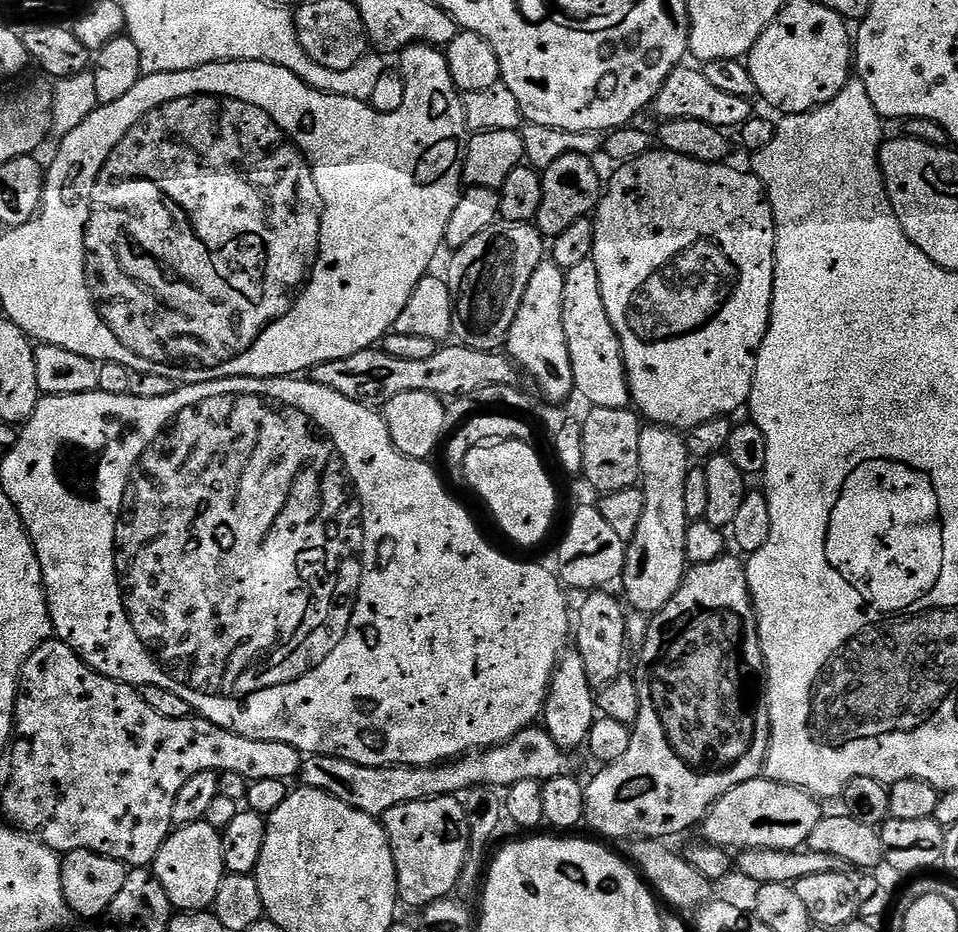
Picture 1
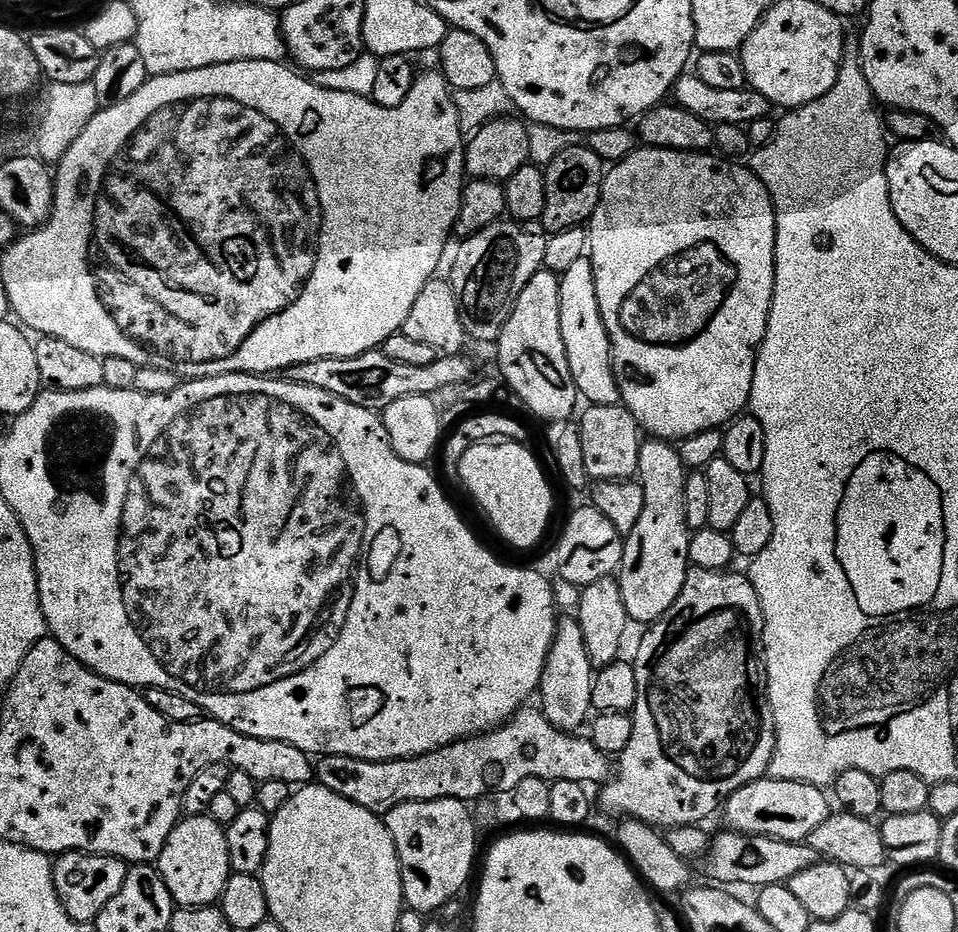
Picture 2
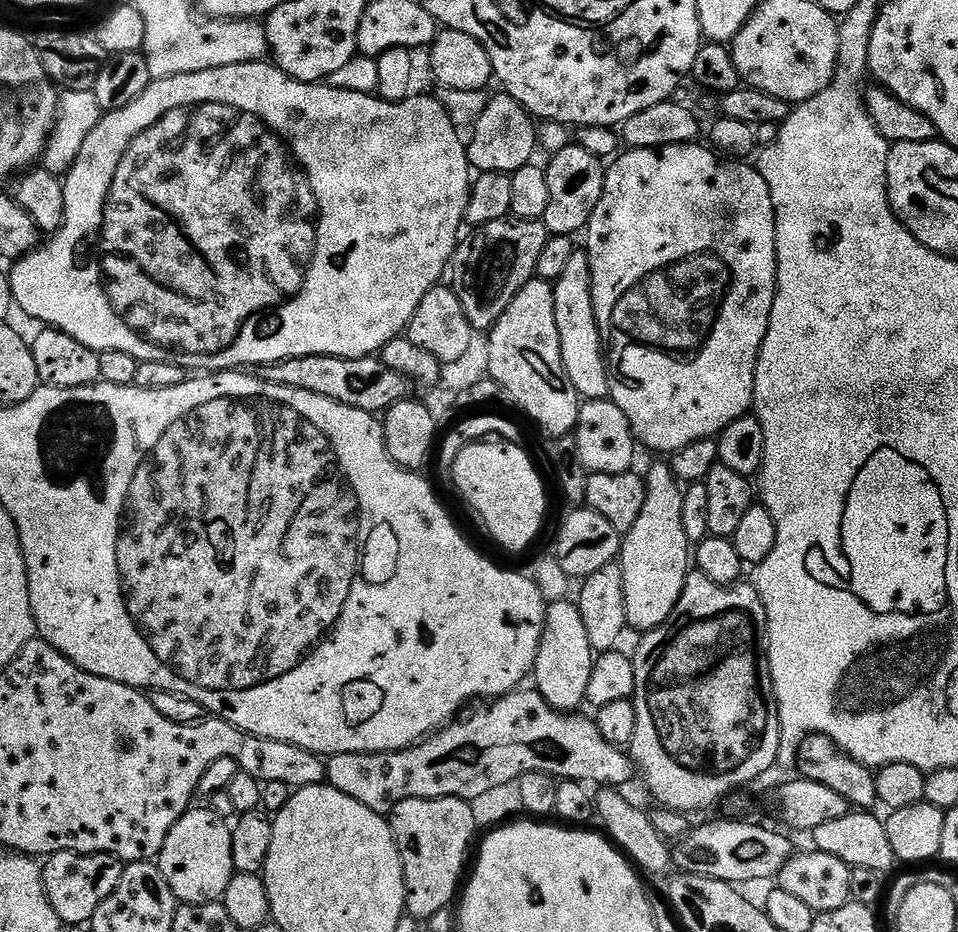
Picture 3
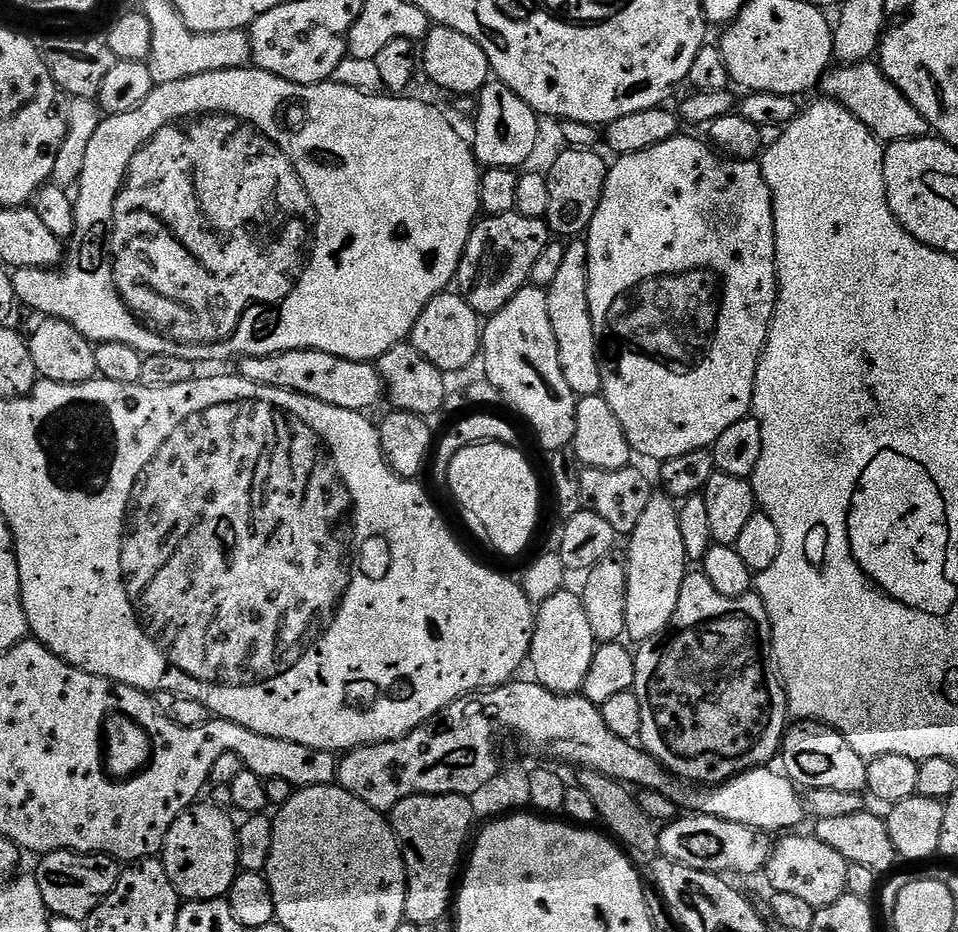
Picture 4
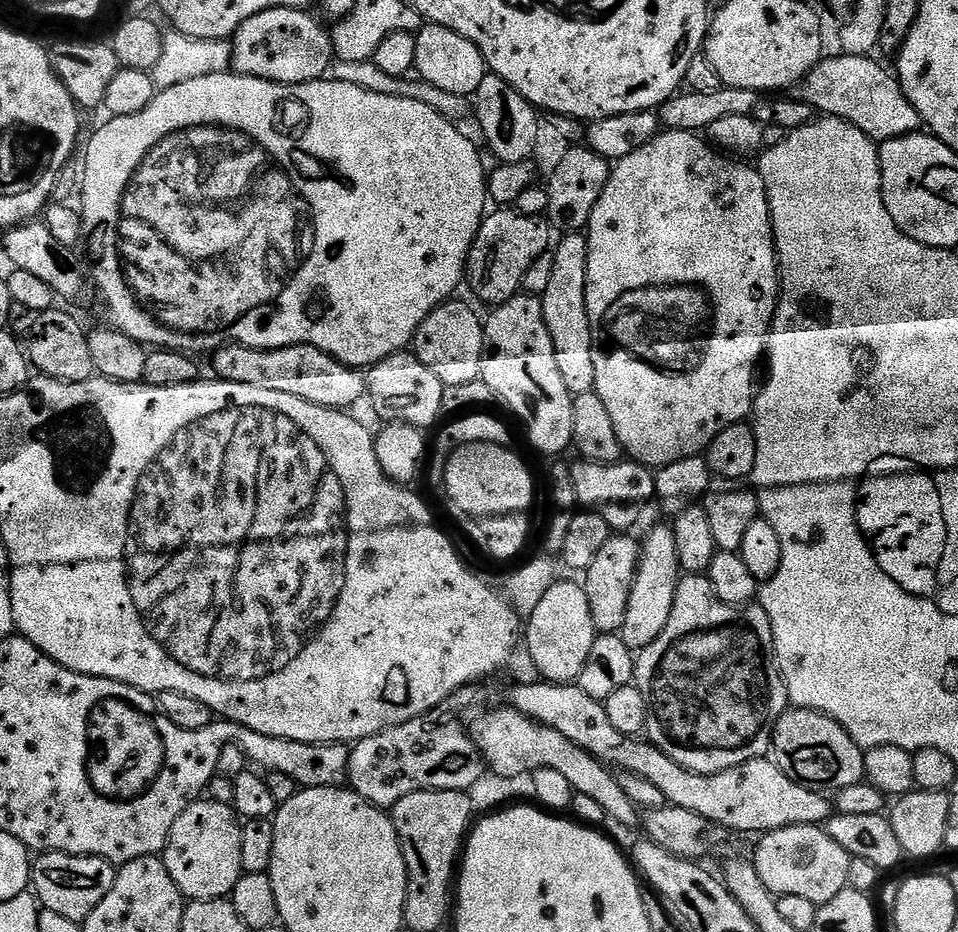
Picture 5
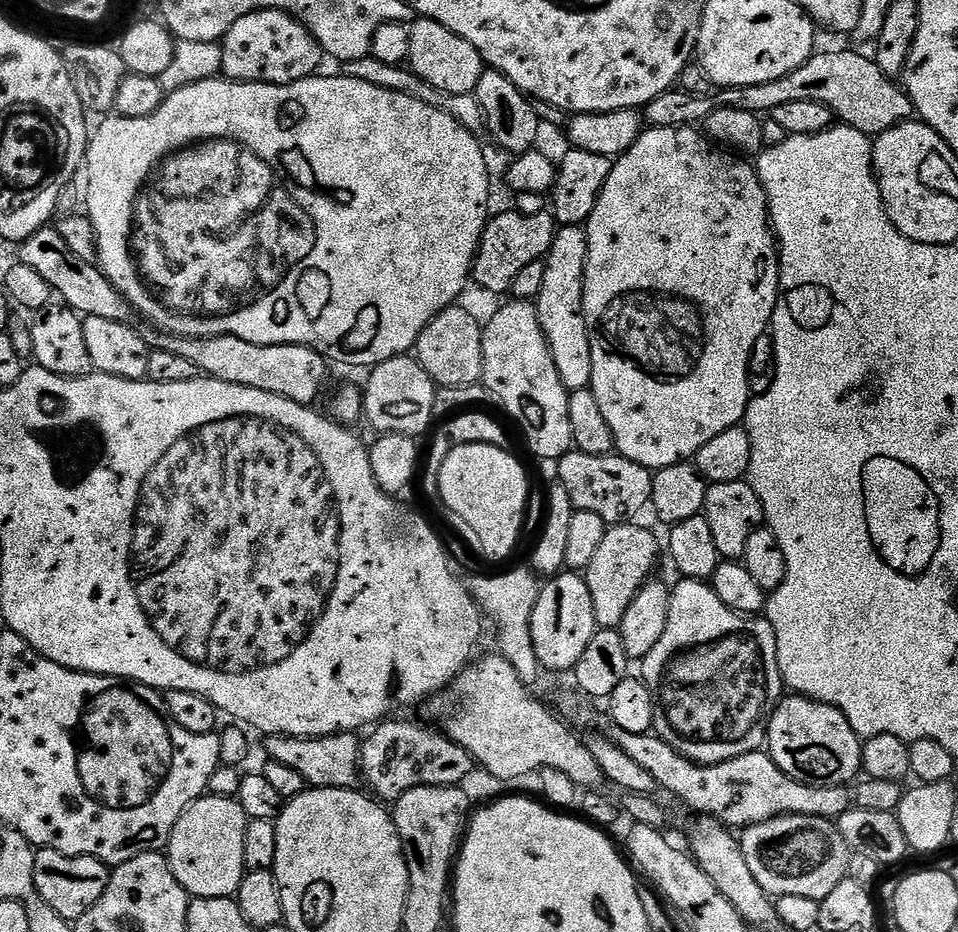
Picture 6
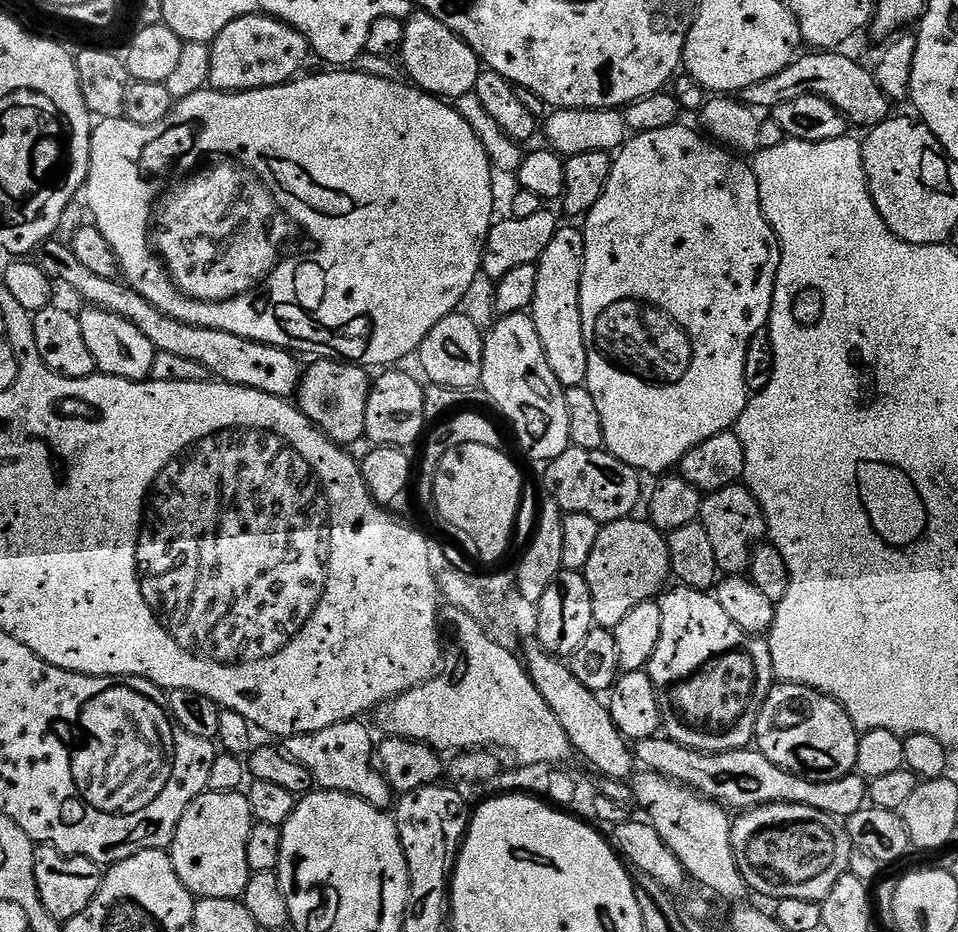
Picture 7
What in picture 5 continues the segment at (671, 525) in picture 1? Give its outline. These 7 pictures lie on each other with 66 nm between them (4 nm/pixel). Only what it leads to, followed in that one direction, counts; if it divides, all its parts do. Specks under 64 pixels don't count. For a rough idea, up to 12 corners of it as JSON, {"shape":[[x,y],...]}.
{"shape":[[665,523],[640,544],[626,622],[628,648],[650,646],[670,619],[681,575]]}

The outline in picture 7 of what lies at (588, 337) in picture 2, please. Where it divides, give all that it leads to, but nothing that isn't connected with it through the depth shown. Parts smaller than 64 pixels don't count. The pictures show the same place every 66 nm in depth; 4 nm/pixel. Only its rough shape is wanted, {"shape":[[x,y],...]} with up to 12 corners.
{"shape":[[557,227],[530,315],[563,388],[588,378],[584,234]]}

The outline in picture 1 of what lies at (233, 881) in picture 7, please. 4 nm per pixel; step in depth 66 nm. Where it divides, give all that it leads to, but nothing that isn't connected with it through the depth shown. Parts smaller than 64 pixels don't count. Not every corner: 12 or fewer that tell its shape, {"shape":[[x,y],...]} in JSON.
{"shape":[[176,828],[150,868],[177,913],[211,909],[221,829]]}

